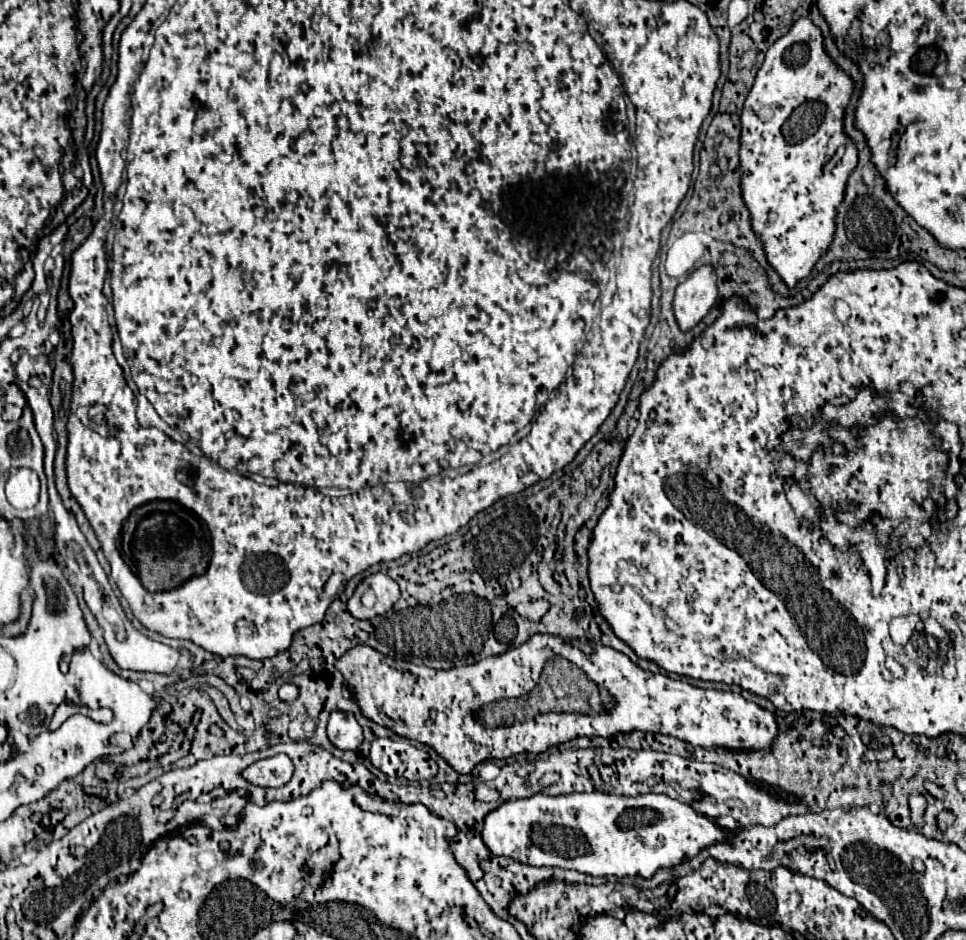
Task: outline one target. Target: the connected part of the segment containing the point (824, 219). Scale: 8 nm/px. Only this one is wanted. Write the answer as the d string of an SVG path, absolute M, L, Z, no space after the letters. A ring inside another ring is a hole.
M800 17L790 31L768 49L742 109L742 197L746 199L754 231L758 231L758 237L762 239L770 265L780 273L788 287L794 287L800 279L810 275L834 237L836 207L842 201L846 181L858 163L858 149L844 133L844 113L852 91L854 81L828 55L822 29L808 17ZM840 149L844 149L840 161L830 161Z

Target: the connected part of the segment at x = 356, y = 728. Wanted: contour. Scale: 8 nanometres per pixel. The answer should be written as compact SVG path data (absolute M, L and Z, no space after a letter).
M334 711L328 721L328 739L340 751L356 751L362 743L362 727L356 723L352 713Z

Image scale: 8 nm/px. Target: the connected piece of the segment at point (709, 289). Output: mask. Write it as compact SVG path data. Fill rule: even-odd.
M712 265L694 269L678 287L674 297L674 315L680 329L694 327L718 299L718 277Z

